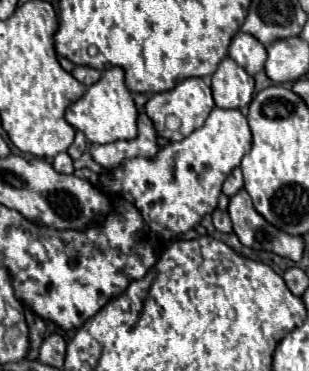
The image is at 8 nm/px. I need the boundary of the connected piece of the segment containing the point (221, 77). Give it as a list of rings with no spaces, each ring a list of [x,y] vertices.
[[[224,58],[220,62],[218,70],[212,74],[210,86],[218,108],[242,108],[250,104],[254,94],[252,76],[248,76],[232,58]]]

